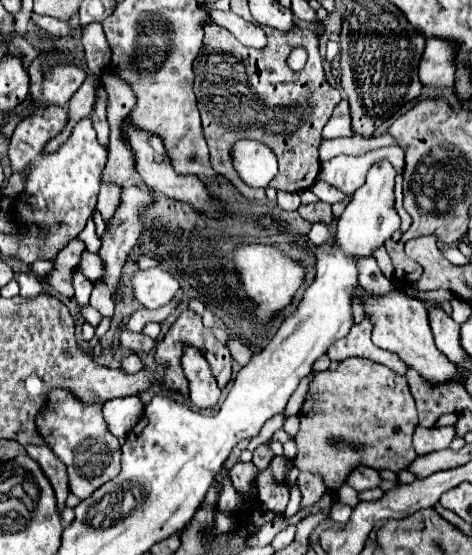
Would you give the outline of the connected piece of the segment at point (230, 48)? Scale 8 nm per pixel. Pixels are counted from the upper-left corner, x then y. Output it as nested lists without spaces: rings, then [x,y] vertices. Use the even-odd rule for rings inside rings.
[[[207,20],[203,24],[203,46],[193,64],[193,92],[197,96],[203,134],[211,152],[211,166],[249,200],[265,198],[265,188],[253,190],[237,176],[231,164],[233,142],[241,138],[253,138],[269,144],[275,150],[279,172],[269,182],[269,188],[285,192],[307,190],[315,184],[321,170],[321,130],[341,100],[339,90],[329,86],[325,80],[319,40],[313,30],[301,26],[293,26],[289,32],[281,32],[269,26],[263,26],[263,30],[269,36],[269,44],[261,50],[255,50],[243,46],[237,38],[233,38],[229,30]],[[297,46],[309,52],[309,60],[301,72],[293,72],[287,66],[287,56]]]

